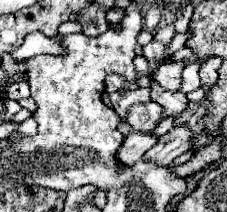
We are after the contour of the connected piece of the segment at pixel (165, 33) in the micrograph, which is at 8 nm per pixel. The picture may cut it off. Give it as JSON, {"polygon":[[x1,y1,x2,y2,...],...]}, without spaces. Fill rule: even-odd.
{"polygon":[[168,24,168,26,162,26,162,28,158,28,156,30,156,34,154,34,154,40,158,40,162,46,170,46,170,42,172,42,172,36,174,36,176,32,174,32,174,24]]}

